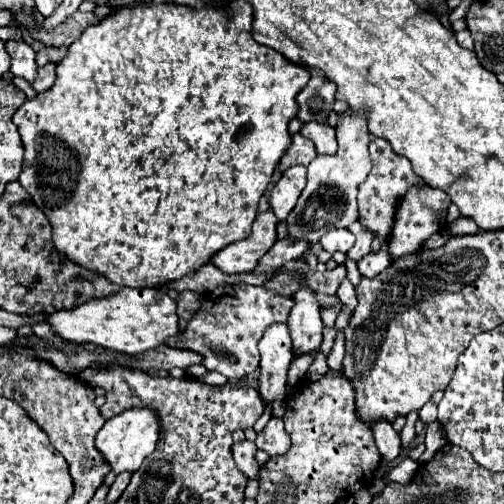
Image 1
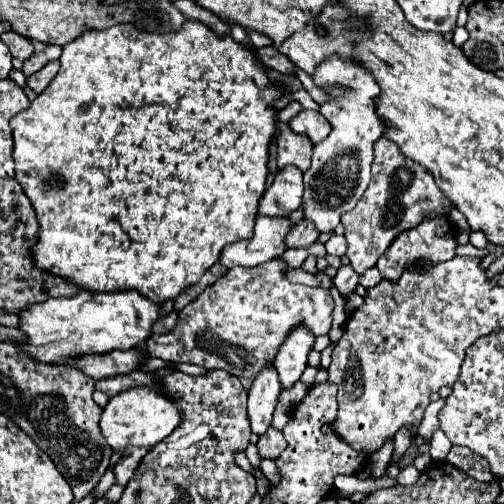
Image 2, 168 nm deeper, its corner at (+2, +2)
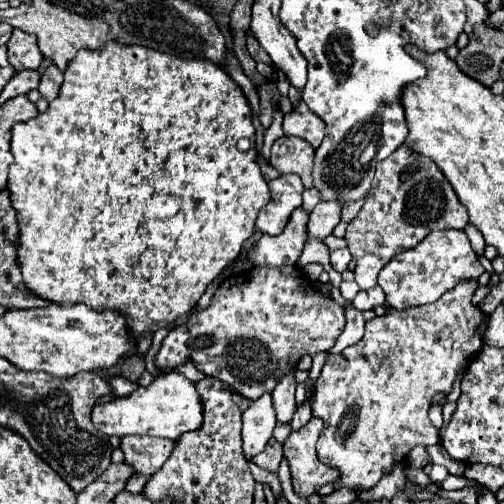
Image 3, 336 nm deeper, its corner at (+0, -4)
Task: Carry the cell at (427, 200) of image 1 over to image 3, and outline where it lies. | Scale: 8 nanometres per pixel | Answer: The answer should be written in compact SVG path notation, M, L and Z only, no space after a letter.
M445 230L427 234L415 248L397 254L379 272L379 286L387 296L387 304L405 310L411 306L431 304L443 296L445 290L463 278L479 278L485 268L479 264L463 230Z

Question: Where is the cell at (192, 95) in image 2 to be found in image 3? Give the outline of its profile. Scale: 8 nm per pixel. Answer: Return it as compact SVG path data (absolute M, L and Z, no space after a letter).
M117 40L107 42L101 50L83 48L69 62L61 92L55 100L49 102L49 108L37 118L13 124L11 132L11 154L15 160L9 170L7 188L11 192L11 202L15 204L21 224L19 266L23 272L23 282L35 294L41 294L41 298L47 298L55 304L83 302L93 310L113 308L121 314L127 314L131 318L133 338L145 332L155 332L195 308L209 282L215 280L227 264L237 260L243 244L255 232L257 214L269 202L271 196L269 184L257 164L255 146L251 146L247 152L237 150L239 138L249 138L251 142L255 142L255 126L249 100L243 94L241 86L227 74L223 66L217 66L203 58L187 60L159 50L151 50L147 46L125 46Z

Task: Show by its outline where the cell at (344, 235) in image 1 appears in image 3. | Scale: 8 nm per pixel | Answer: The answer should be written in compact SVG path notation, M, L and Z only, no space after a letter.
M339 248L339 250L333 250L333 252L331 252L331 266L333 266L337 272L343 272L349 262L351 262L351 254L349 254L347 248Z

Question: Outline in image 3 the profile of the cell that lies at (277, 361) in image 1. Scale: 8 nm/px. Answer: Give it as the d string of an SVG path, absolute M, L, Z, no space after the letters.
M263 394L257 400L253 400L249 408L243 412L243 450L247 460L263 452L265 444L273 436L275 426L277 418L271 394Z

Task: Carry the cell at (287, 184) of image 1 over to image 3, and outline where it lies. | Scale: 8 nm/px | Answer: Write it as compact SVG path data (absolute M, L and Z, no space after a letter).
M295 174L271 180L269 188L271 188L271 200L257 218L257 230L267 234L279 234L287 224L289 216L293 214L293 210L301 206L301 194L305 188L301 178Z

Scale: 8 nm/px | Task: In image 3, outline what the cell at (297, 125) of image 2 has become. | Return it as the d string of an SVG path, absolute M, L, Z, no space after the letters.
M299 102L293 112L283 118L283 130L287 136L299 136L317 148L325 136L325 122L311 112L305 102Z

